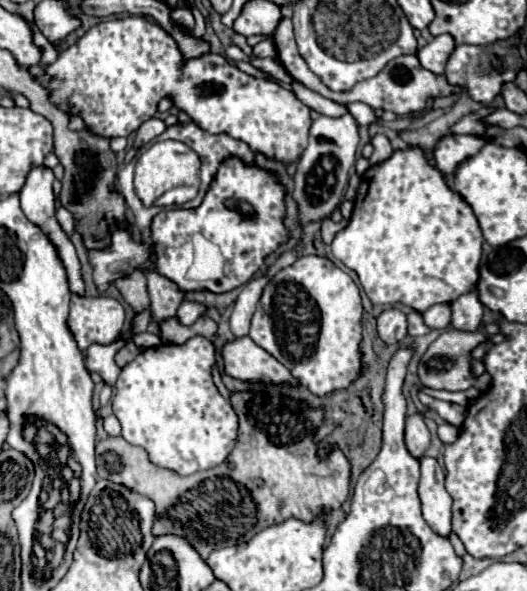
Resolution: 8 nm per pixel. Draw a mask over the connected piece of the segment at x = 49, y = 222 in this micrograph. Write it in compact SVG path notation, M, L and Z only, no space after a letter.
M35 166L35 168L31 168L31 172L29 172L29 176L27 176L27 182L25 182L25 186L21 188L21 192L19 192L19 196L21 196L21 208L23 208L25 216L27 216L31 222L39 224L39 226L47 232L47 236L51 238L51 242L59 248L59 256L61 256L61 260L63 260L63 264L65 264L65 270L67 270L67 276L69 276L71 292L75 292L75 294L85 294L75 246L73 246L71 240L65 236L65 232L61 230L61 226L57 224L57 218L55 218L55 214L53 214L53 212L55 212L55 196L53 196L53 188L51 188L53 180L55 180L55 176L53 176L53 172L51 172L49 168L45 168L45 166Z

